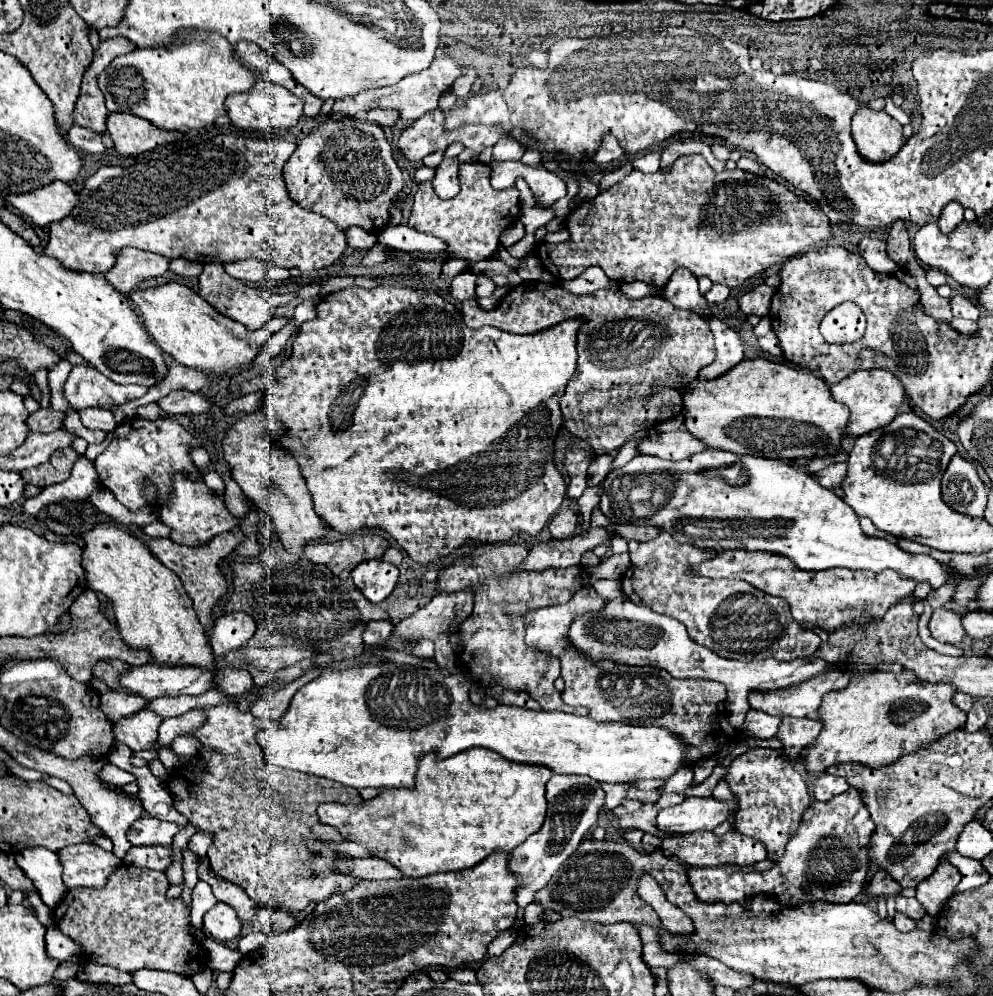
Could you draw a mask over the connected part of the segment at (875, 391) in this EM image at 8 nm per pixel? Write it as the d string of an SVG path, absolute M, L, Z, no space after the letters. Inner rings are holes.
M880 368L878 370L858 370L852 376L844 378L840 384L832 384L830 392L836 402L846 404L850 408L850 420L844 426L844 436L852 436L852 438L858 438L876 428L888 426L898 414L898 408L906 398L902 384L896 382L896 376Z

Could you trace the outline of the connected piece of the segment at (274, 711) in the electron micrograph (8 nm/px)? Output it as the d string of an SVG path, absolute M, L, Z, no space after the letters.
M306 672L304 676L296 678L294 682L290 682L288 686L284 686L280 692L268 696L268 700L258 700L256 704L250 706L250 712L256 716L256 718L264 718L264 720L280 720L282 714L288 710L290 706L290 700L292 696L304 686L308 684L308 680L316 678L320 672Z

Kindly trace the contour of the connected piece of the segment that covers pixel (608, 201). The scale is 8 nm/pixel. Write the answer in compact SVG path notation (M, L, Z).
M680 156L676 160L676 164L672 166L670 172L654 172L654 174L644 174L644 172L630 172L622 182L614 184L610 190L606 192L600 192L594 200L578 206L574 212L570 212L570 222L566 224L566 228L570 230L570 240L568 242L562 242L562 244L548 244L548 242L540 242L536 248L538 248L538 258L540 258L540 264L550 272L554 274L558 280L572 280L576 276L582 274L582 270L590 268L590 266L600 266L606 276L610 280L616 280L616 282L634 282L634 280L642 280L654 288L662 288L668 284L670 276L682 266L682 268L688 268L690 272L694 272L698 278L700 276L708 276L712 282L718 282L718 284L724 284L728 288L738 288L748 278L752 278L756 272L762 272L766 270L768 266L772 264L778 264L794 254L798 254L800 250L804 250L806 246L816 246L816 244L824 244L828 238L830 238L830 220L826 216L822 216L822 212L818 210L818 206L812 206L810 202L806 202L804 198L796 196L794 192L790 192L784 184L776 182L776 180L768 180L768 178L758 178L758 176L752 176L748 172L742 172L742 170L724 170L722 174L714 174L712 168L708 168L708 162L702 158L702 156Z

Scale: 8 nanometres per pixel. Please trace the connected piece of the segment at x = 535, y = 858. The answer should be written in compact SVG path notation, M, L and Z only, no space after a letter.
M552 776L546 786L546 800L548 816L542 828L528 840L518 844L508 856L508 870L518 880L518 916L522 916L524 908L534 902L534 894L548 886L550 878L558 872L558 868L568 860L568 856L578 848L580 840L596 824L598 810L604 804L604 790L600 788L600 784L596 784L596 780L588 780L586 776Z

